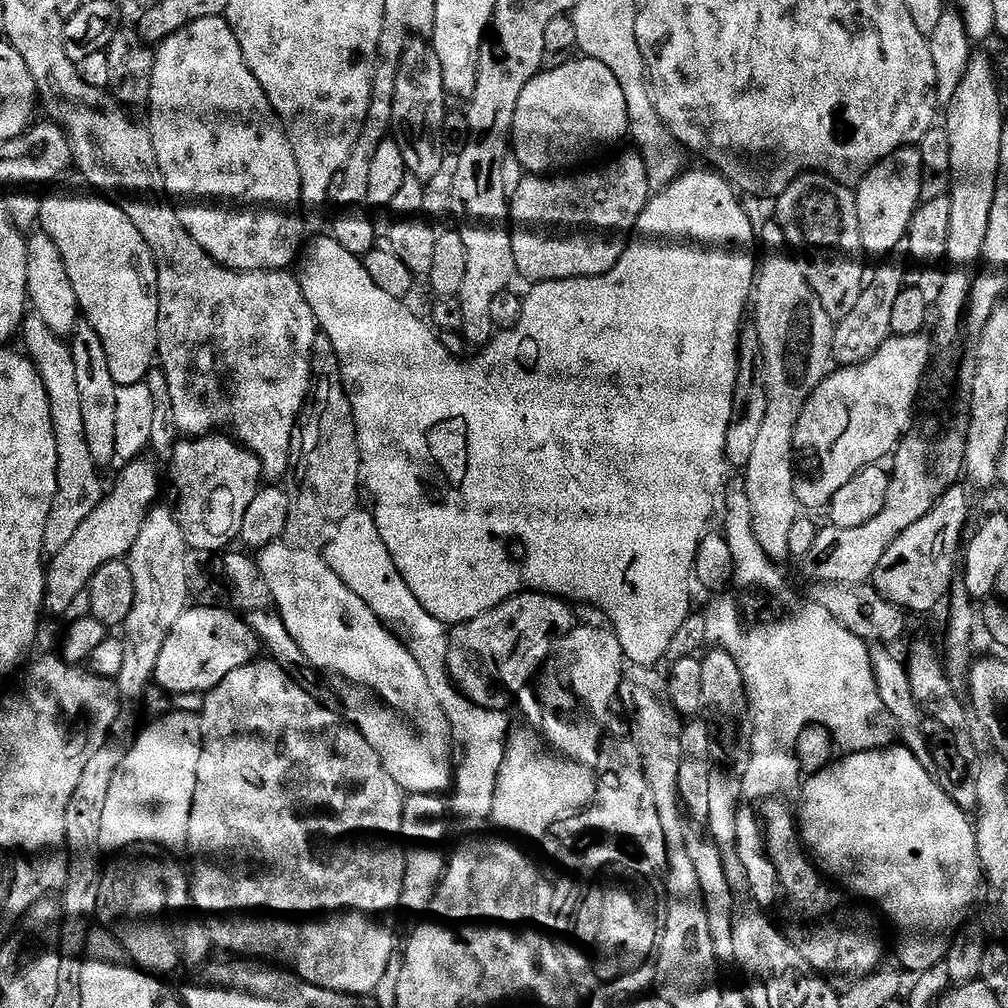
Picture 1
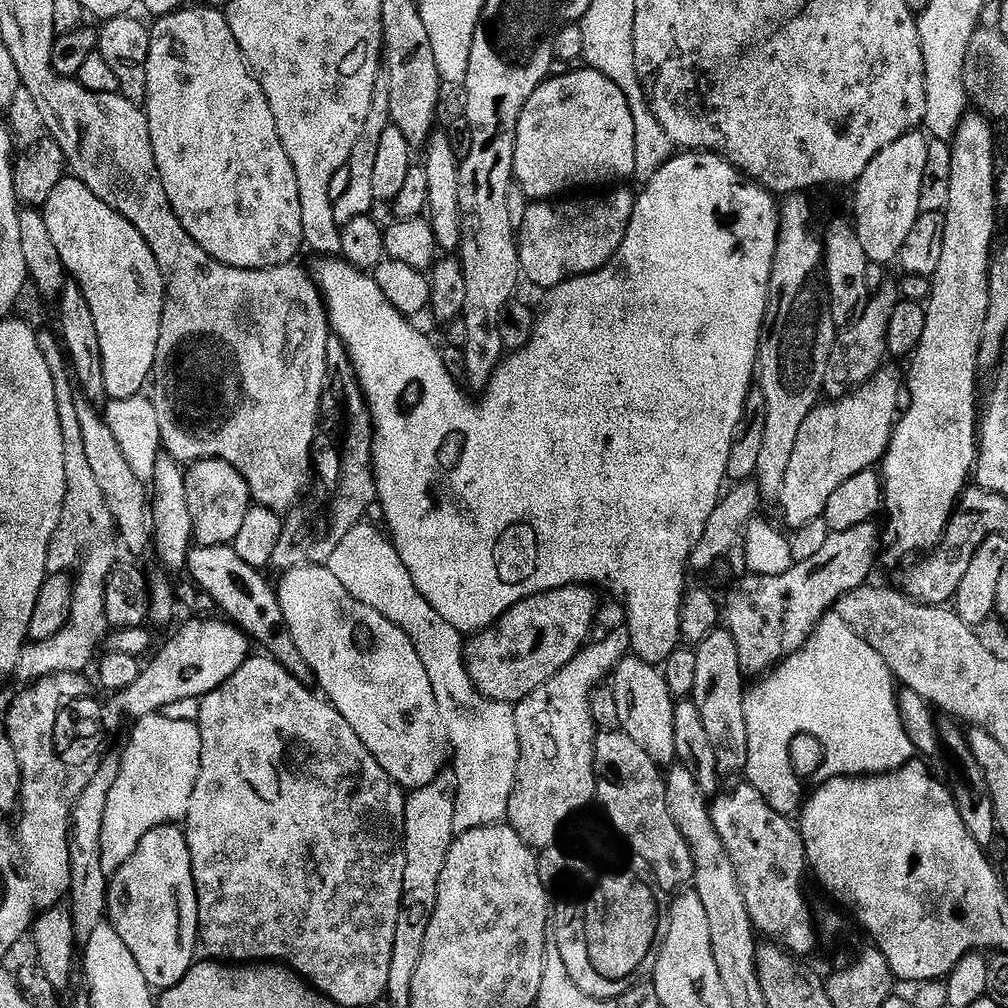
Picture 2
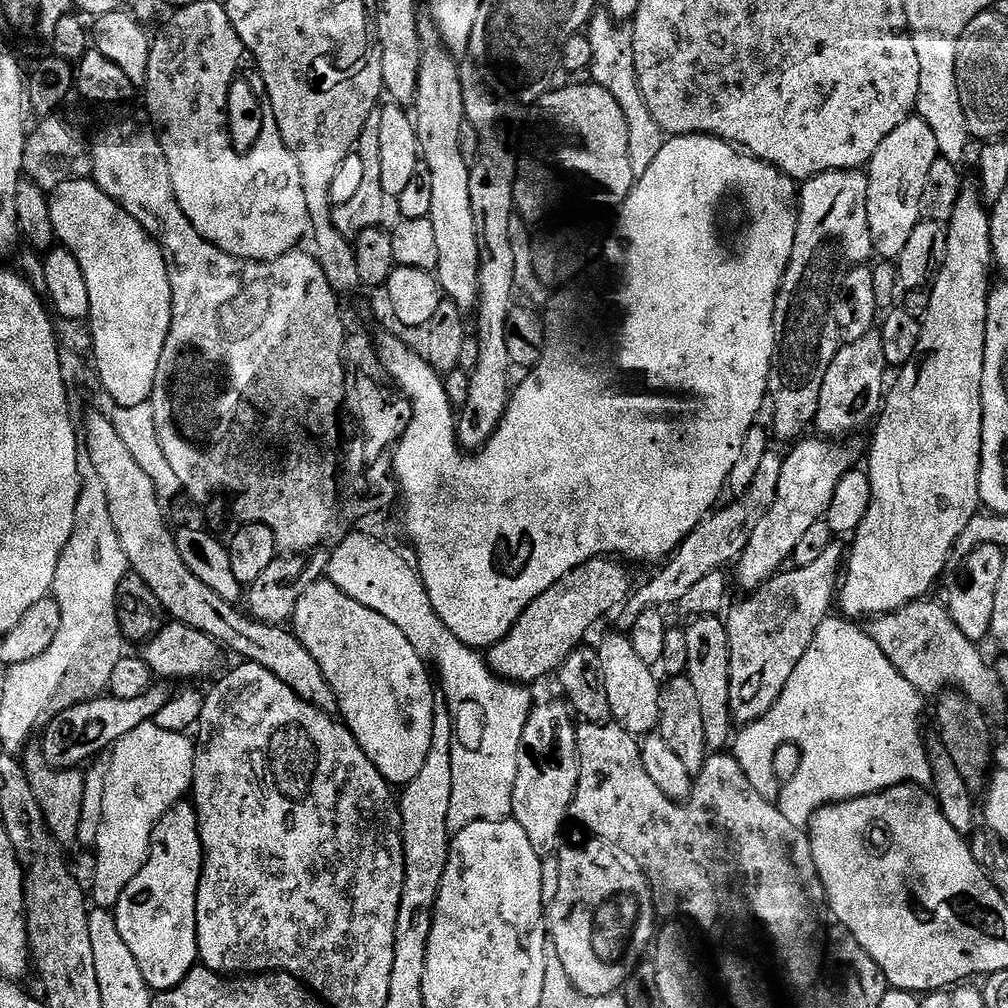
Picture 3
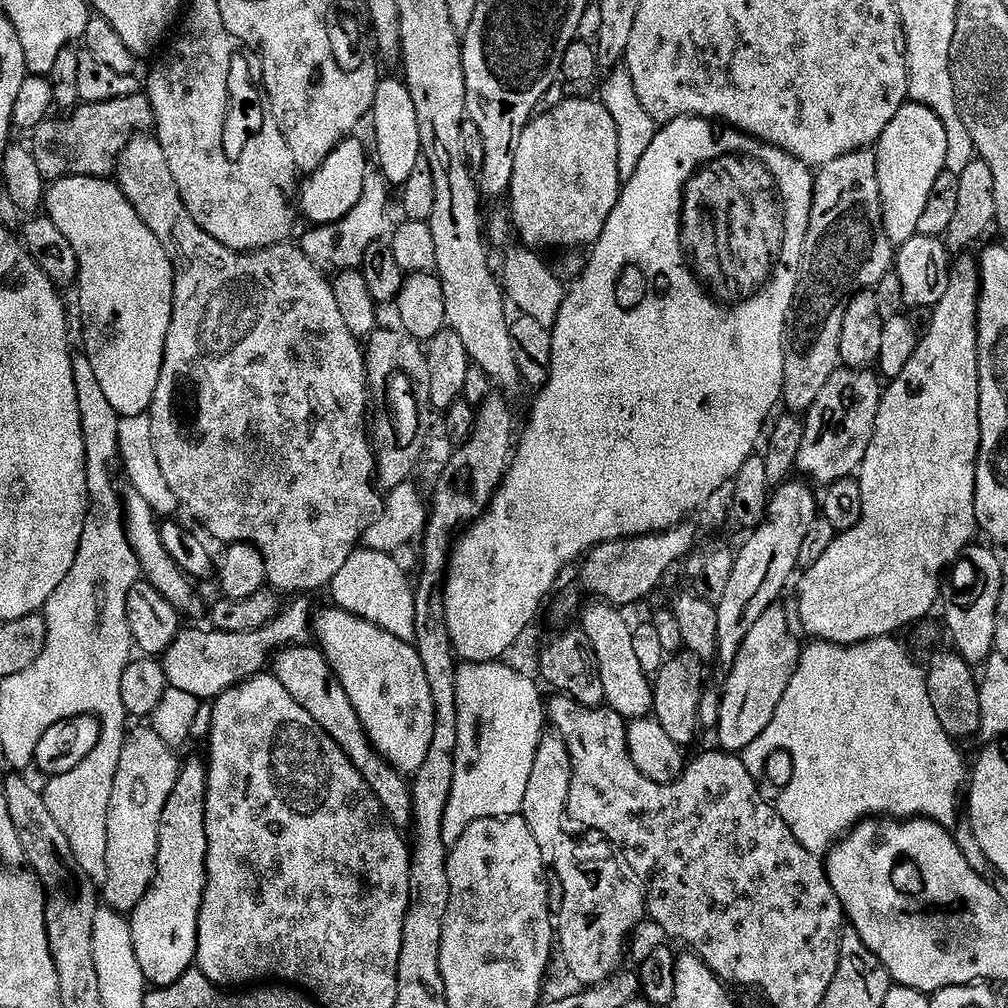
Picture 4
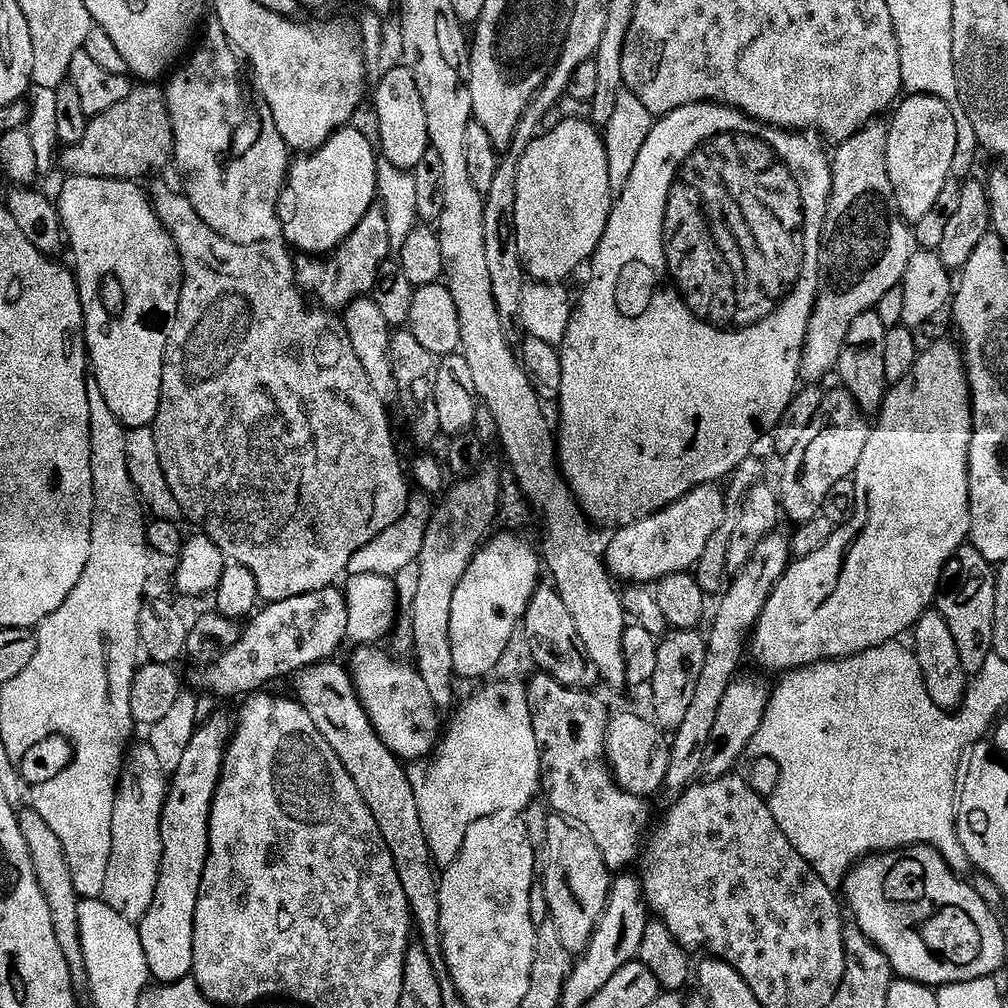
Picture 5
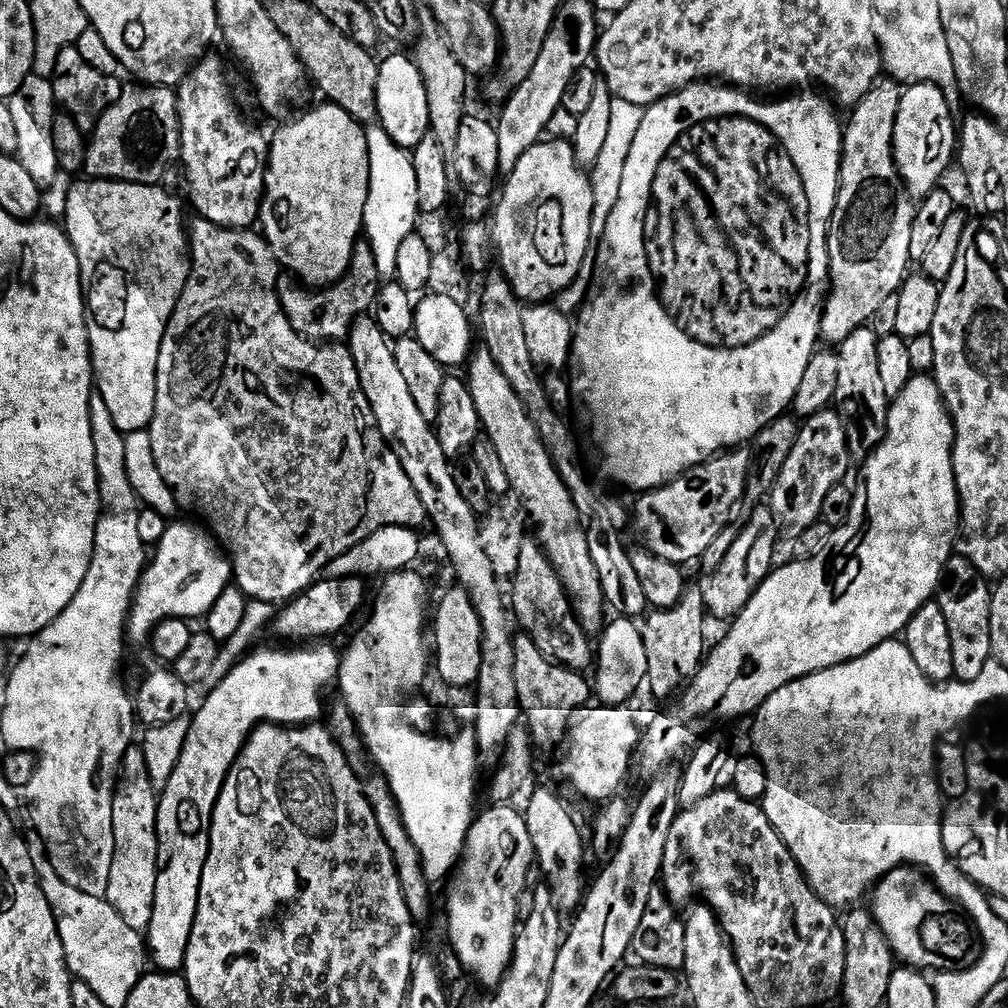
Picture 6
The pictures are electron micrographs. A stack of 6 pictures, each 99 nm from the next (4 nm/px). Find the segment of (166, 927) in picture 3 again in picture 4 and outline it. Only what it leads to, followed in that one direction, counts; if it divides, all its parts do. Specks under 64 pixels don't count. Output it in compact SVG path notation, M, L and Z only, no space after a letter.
M203 759L184 760L178 782L166 798L166 810L158 826L158 858L156 876L146 890L142 902L130 913L134 954L149 985L165 988L196 963L198 946L198 914L204 896L206 874L206 790L208 766Z

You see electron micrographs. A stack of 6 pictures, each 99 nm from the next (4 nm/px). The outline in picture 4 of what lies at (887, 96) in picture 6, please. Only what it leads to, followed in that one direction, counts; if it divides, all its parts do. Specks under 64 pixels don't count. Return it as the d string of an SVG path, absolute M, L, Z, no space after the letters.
M865 150L863 152L851 152L842 158L834 158L834 162L824 164L815 173L814 183L812 186L812 209L810 210L810 226L806 234L806 246L804 247L804 266L800 273L798 290L794 307L790 317L790 331L787 333L784 341L784 394L782 404L789 413L804 414L810 406L814 406L814 398L822 391L822 386L826 386L826 381L830 374L834 374L837 368L841 367L840 363L840 339L842 338L842 322L846 314L848 301L858 292L875 289L878 282L882 282L884 275L894 268L894 246L884 229L884 219L882 218L882 198L878 190L878 166L876 165L875 151Z

